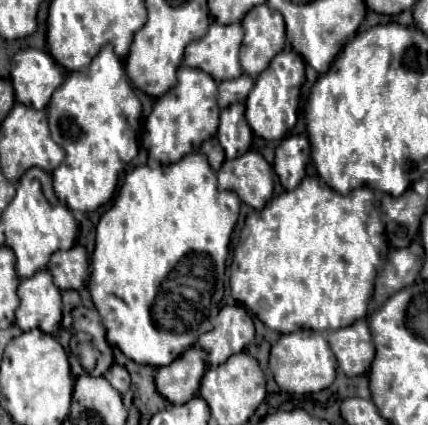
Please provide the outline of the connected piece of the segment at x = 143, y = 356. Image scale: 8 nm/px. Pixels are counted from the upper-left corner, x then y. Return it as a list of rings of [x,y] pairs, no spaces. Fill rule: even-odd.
[[[198,152],[188,154],[168,166],[138,166],[126,174],[114,206],[100,218],[96,226],[96,248],[90,258],[92,274],[88,282],[92,302],[106,328],[106,338],[112,346],[120,348],[126,358],[138,364],[160,368],[174,362],[186,348],[194,346],[200,334],[210,330],[210,318],[218,314],[224,294],[224,276],[212,274],[226,272],[224,262],[230,252],[230,239],[238,220],[240,205],[241,201],[234,192],[220,192],[216,188],[216,174],[210,168],[206,156]]]

